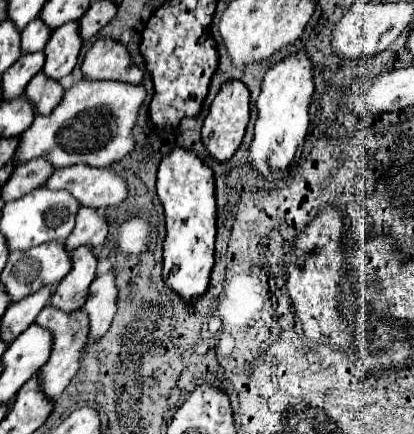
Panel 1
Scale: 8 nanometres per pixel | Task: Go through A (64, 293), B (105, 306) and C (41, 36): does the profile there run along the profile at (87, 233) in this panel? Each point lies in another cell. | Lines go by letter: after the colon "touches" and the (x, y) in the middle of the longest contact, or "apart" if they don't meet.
A: touches (84, 245)
B: apart
C: apart

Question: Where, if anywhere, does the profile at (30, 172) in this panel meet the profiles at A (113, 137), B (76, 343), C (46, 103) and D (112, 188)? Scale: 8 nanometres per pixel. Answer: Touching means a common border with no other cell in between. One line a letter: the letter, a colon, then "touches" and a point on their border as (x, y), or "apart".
A: touches (38, 157)
B: apart
C: apart
D: touches (49, 176)

